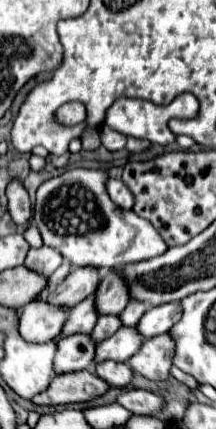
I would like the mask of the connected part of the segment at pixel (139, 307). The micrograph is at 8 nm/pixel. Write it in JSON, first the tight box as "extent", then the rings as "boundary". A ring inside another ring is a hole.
{"extent":[120,300,146,326],"boundary":[[[132,300],[132,302],[128,302],[128,306],[124,308],[124,312],[120,314],[120,320],[122,320],[122,324],[124,324],[124,326],[136,326],[144,312],[146,312],[144,304],[140,304],[140,302]]]}

